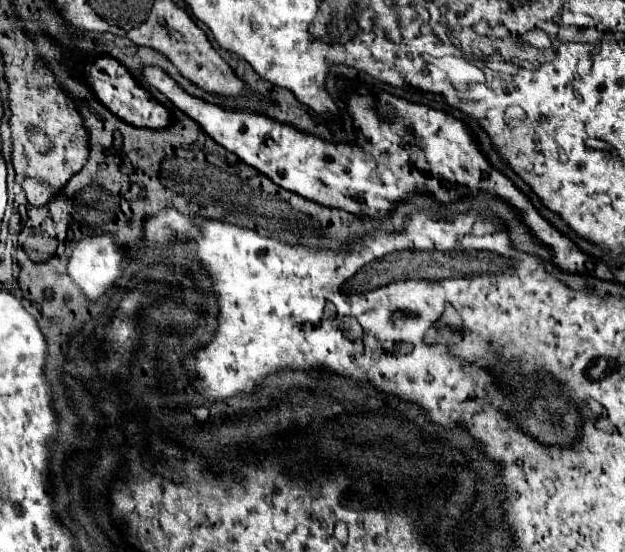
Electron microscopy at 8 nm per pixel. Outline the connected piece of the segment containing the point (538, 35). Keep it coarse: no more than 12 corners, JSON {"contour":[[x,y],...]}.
{"contour":[[537,27],[527,33],[531,45],[545,49],[551,45],[547,33]]}

